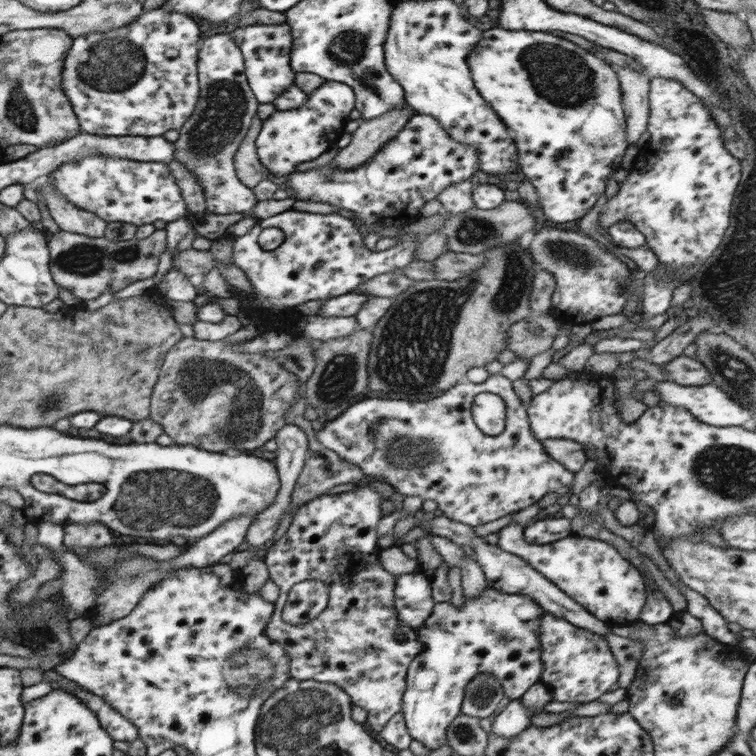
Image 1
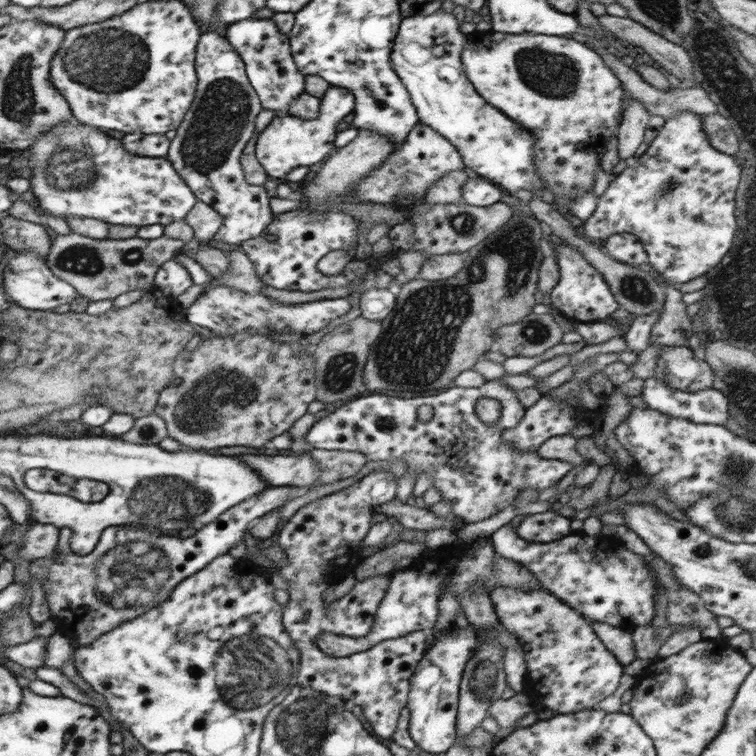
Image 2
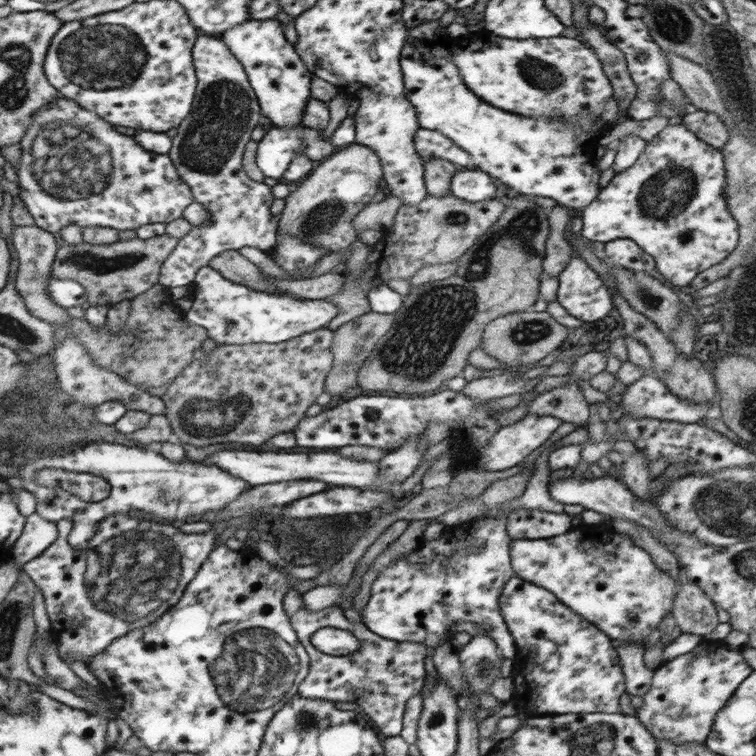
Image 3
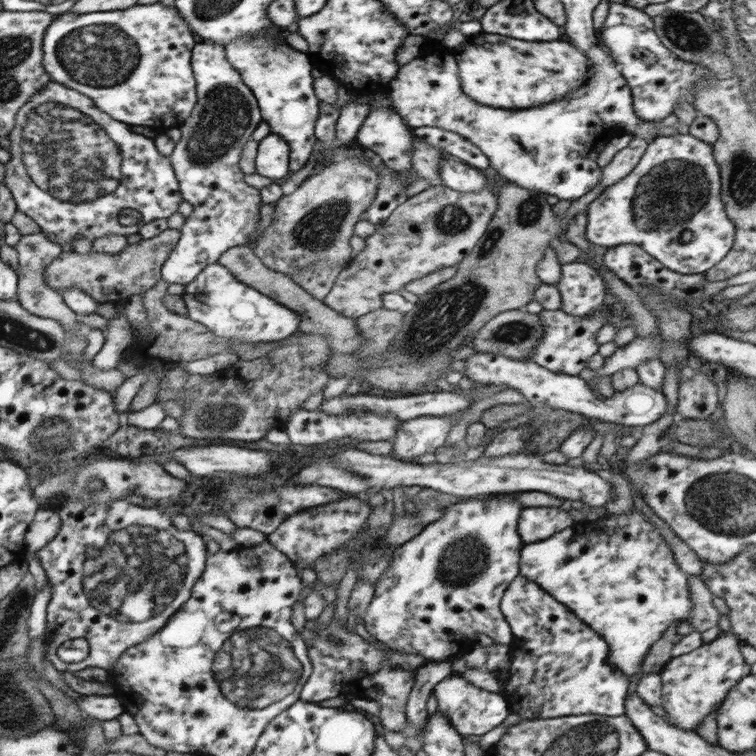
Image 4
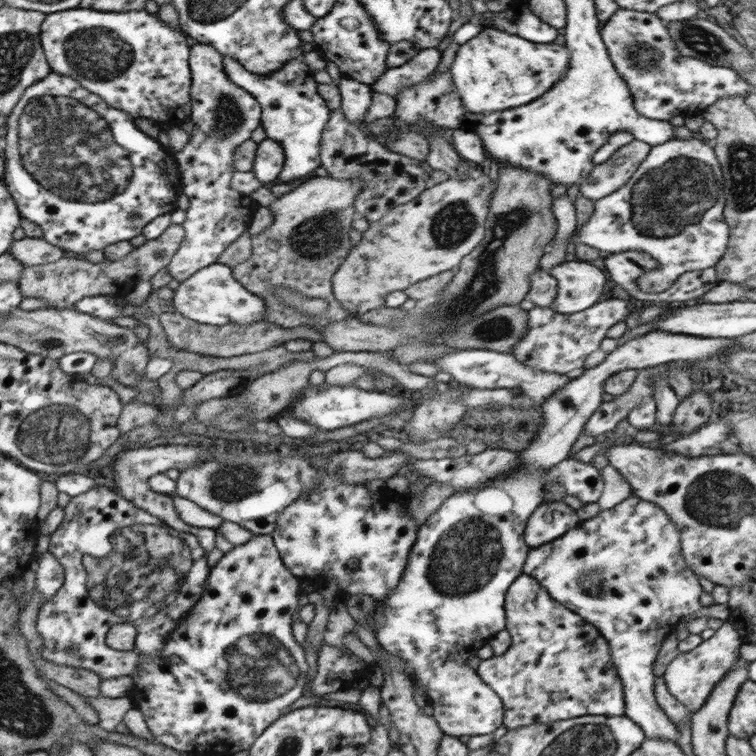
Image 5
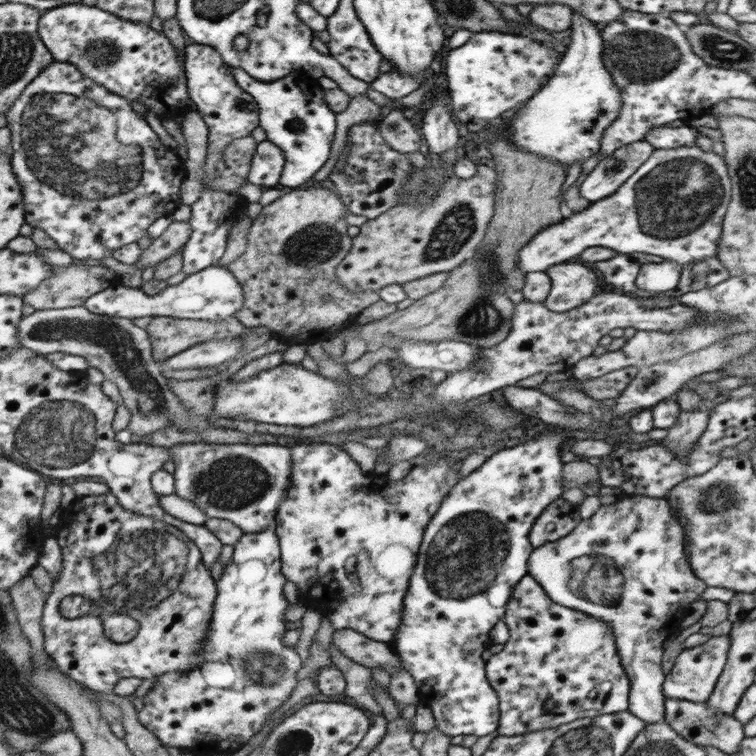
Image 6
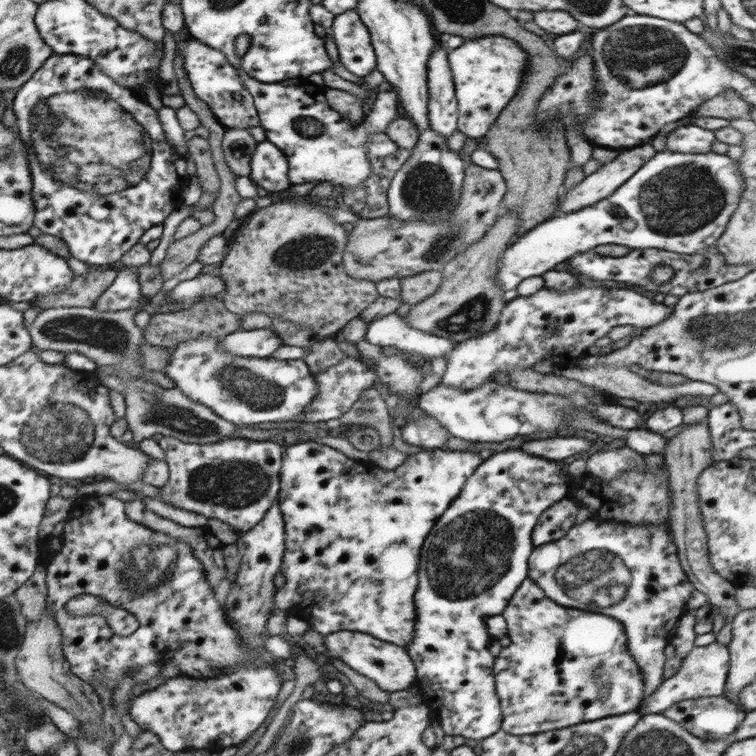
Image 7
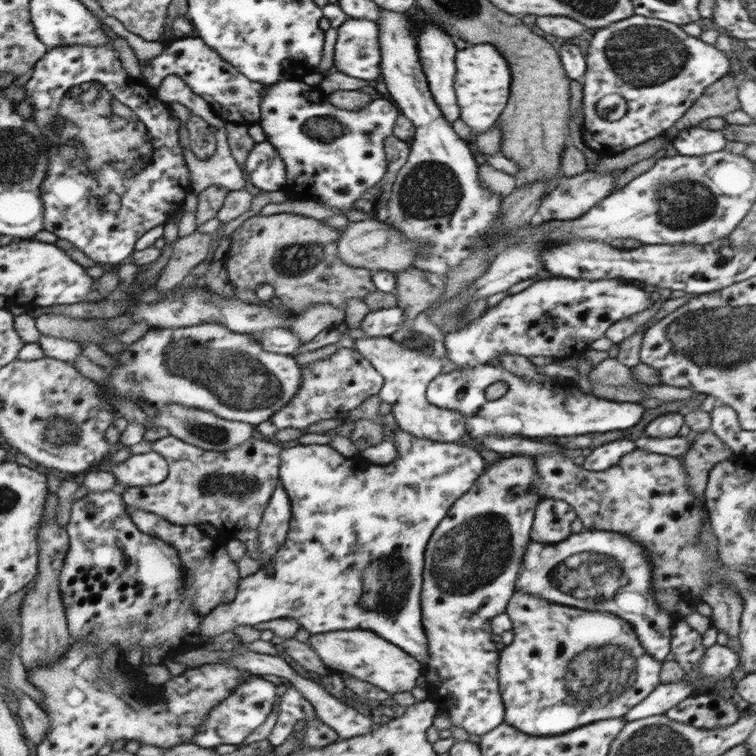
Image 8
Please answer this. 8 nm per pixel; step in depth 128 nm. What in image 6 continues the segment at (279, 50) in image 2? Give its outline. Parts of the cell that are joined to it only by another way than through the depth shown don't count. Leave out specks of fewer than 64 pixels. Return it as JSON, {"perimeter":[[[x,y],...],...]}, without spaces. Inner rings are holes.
{"perimeter":[[[231,67],[230,71],[238,86],[254,97],[259,109],[259,127],[265,131],[267,140],[284,154],[280,186],[289,186],[292,190],[310,184],[312,177],[330,160],[337,126],[337,114],[323,100],[324,89],[302,70],[294,71],[284,79],[268,81],[268,84],[253,79],[240,67]]]}

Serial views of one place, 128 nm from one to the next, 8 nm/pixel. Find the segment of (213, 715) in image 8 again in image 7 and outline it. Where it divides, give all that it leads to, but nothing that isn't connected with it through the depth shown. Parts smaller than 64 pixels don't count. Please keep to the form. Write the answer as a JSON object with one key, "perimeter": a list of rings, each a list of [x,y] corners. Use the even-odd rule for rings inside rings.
{"perimeter":[[[242,663],[238,670],[234,666],[229,672],[216,676],[186,677],[179,675],[168,679],[156,689],[146,691],[131,701],[129,714],[143,731],[152,731],[158,735],[164,748],[171,751],[182,749],[204,749],[211,753],[219,753],[223,748],[237,746],[246,741],[266,718],[276,703],[283,680],[275,666],[260,666],[258,663]]]}

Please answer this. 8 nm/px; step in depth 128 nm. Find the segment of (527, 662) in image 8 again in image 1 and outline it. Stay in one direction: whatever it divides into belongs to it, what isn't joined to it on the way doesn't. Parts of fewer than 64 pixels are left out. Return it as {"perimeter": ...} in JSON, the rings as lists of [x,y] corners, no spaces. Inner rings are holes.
{"perimeter":[[[548,611],[539,619],[538,629],[542,664],[540,682],[552,688],[554,702],[568,702],[580,705],[596,702],[602,694],[612,691],[620,678],[618,663],[607,640],[592,631],[578,628],[570,622],[554,617]]]}

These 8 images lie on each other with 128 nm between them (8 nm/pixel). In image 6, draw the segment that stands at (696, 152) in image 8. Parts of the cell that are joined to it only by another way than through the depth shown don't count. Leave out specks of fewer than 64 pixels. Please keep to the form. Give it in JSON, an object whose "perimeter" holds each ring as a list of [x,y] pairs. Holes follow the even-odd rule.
{"perimeter":[[[689,123],[680,128],[663,125],[651,129],[645,141],[654,149],[691,148],[696,146],[699,136],[701,136],[701,133],[696,127],[691,127]]]}

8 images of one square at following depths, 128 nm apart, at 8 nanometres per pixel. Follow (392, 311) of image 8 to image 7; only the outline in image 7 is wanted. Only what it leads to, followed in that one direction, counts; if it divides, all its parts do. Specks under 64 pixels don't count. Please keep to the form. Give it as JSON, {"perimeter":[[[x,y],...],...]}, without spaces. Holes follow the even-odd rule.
{"perimeter":[[[396,311],[370,321],[365,339],[381,347],[394,346],[400,350],[428,356],[430,361],[436,357],[448,358],[450,349],[456,343],[454,340],[414,329]]]}

